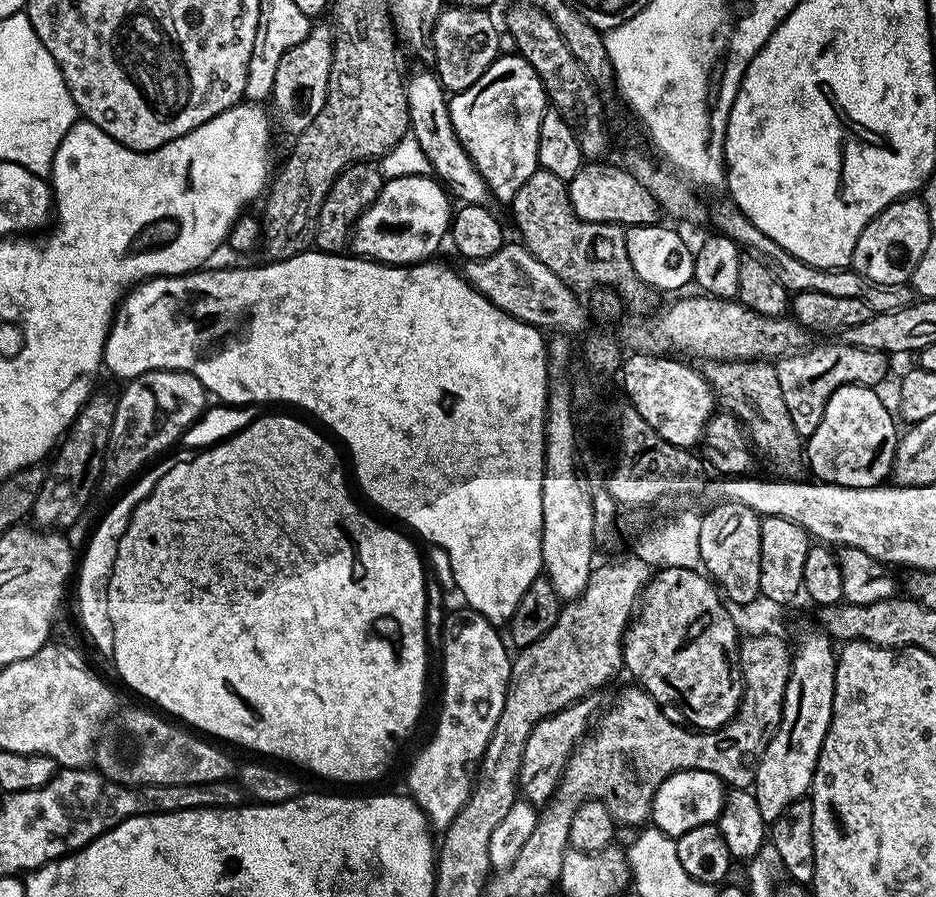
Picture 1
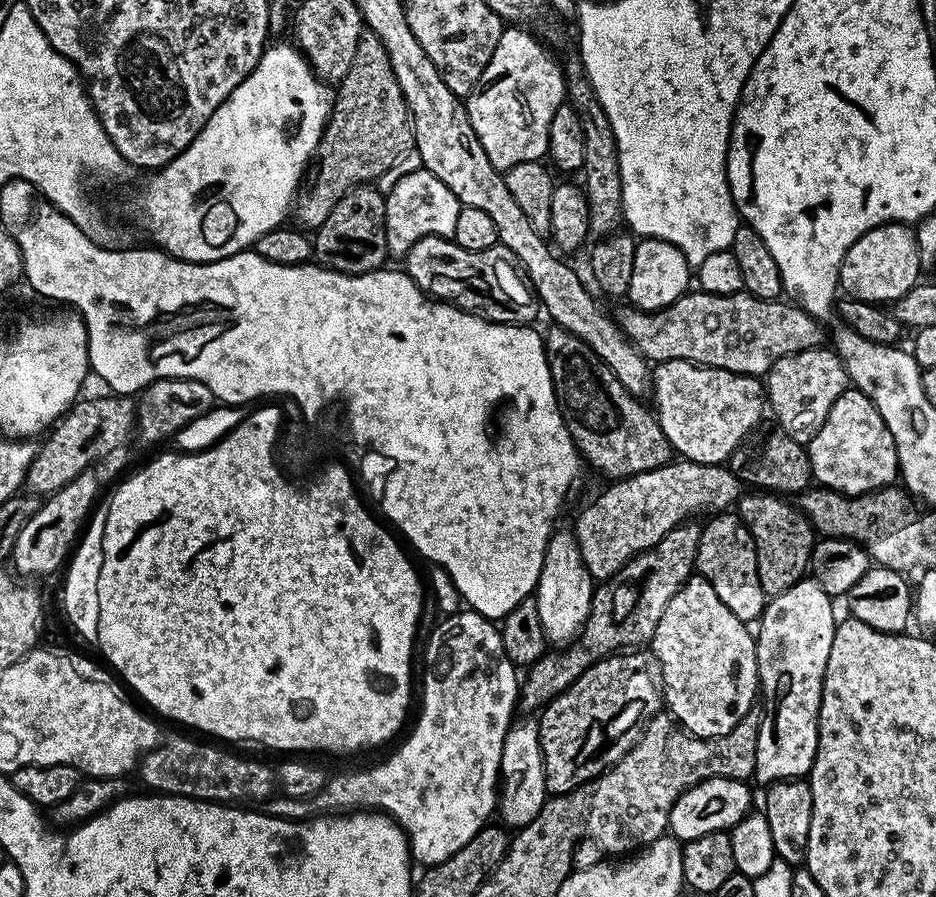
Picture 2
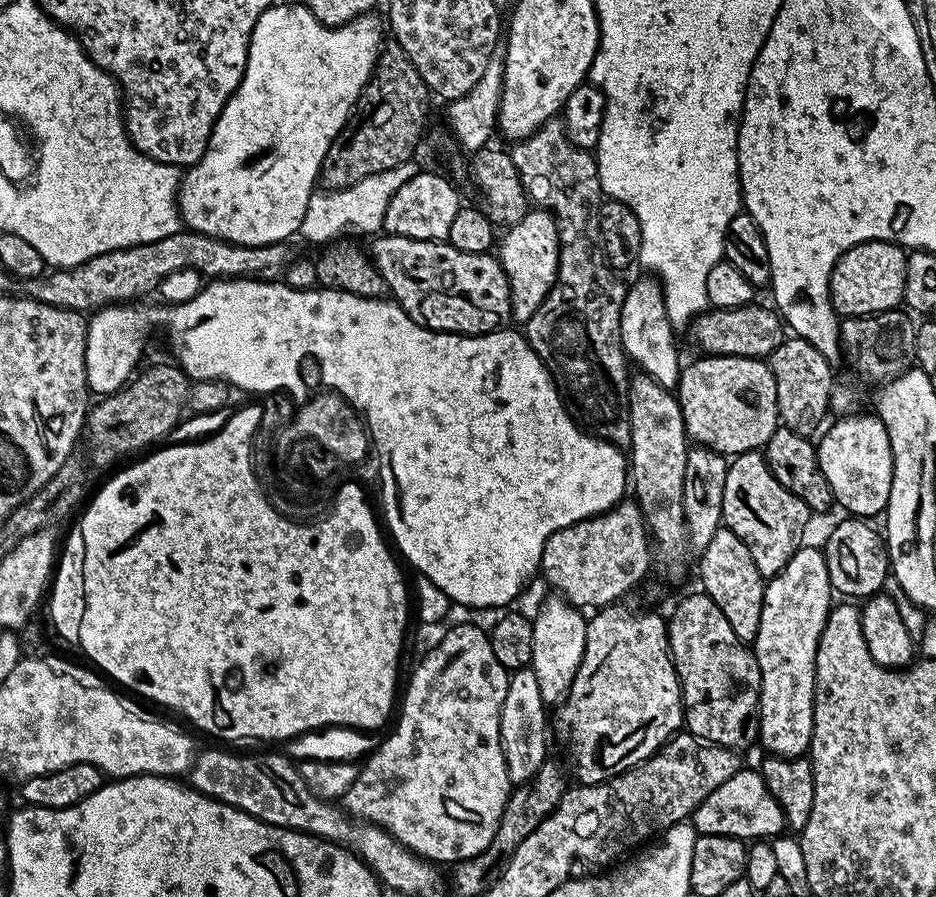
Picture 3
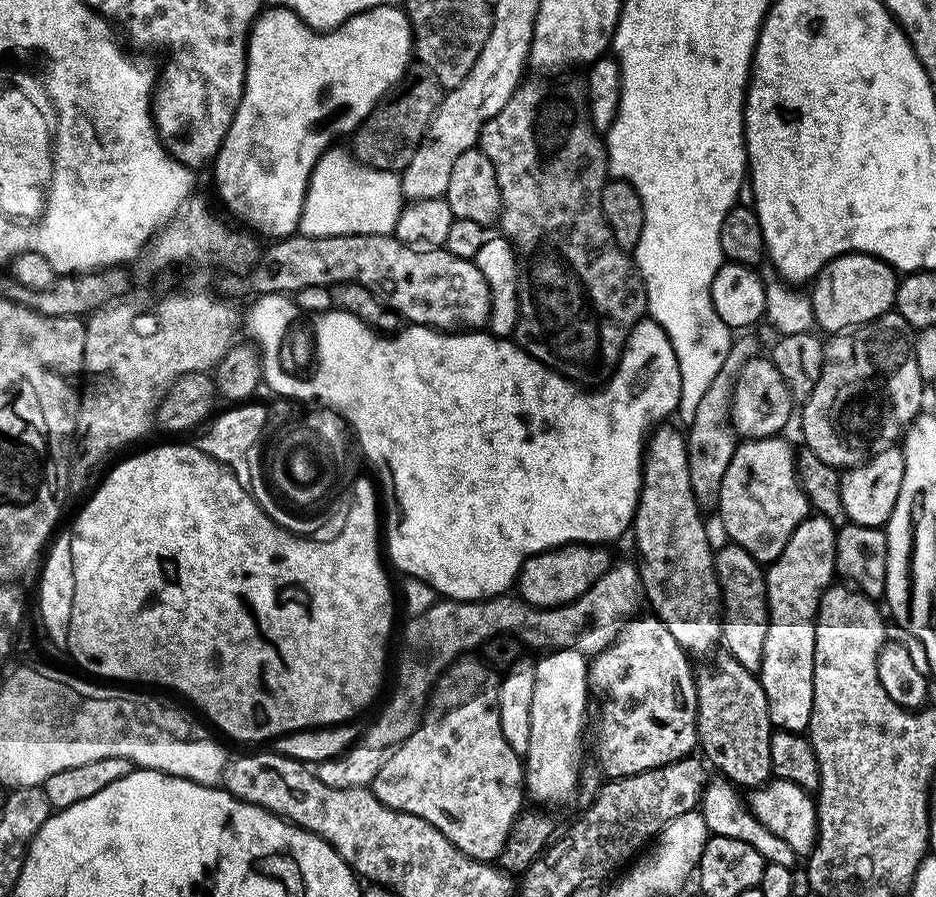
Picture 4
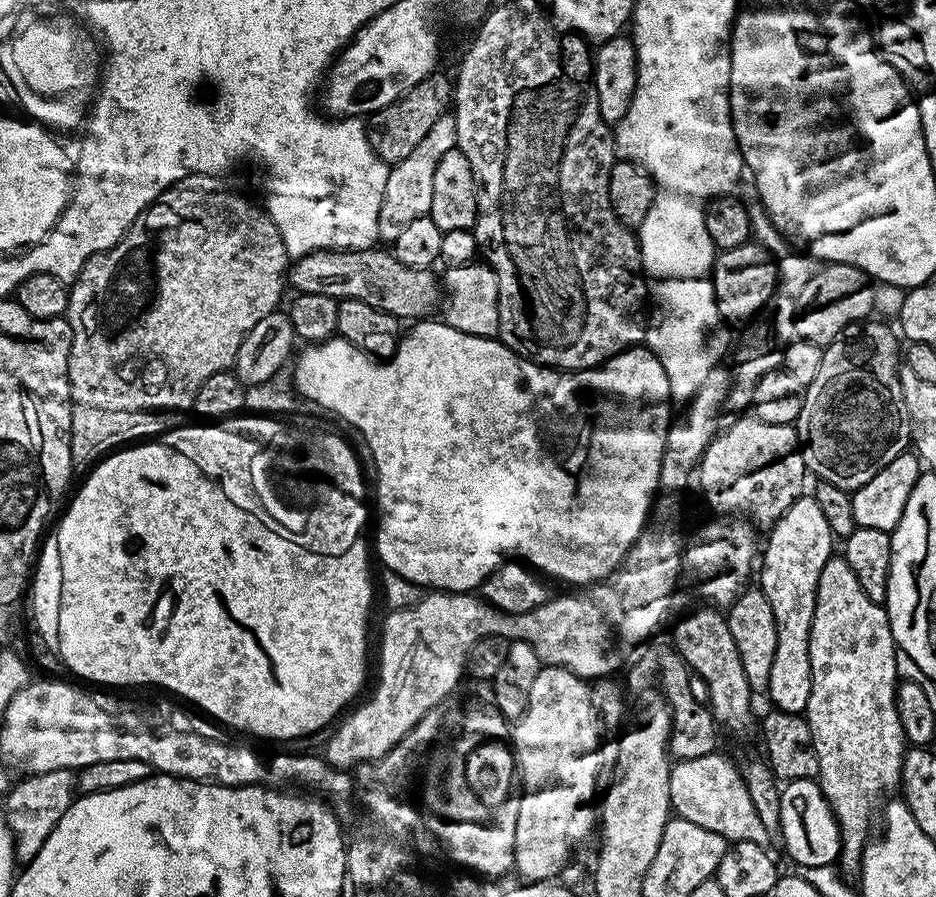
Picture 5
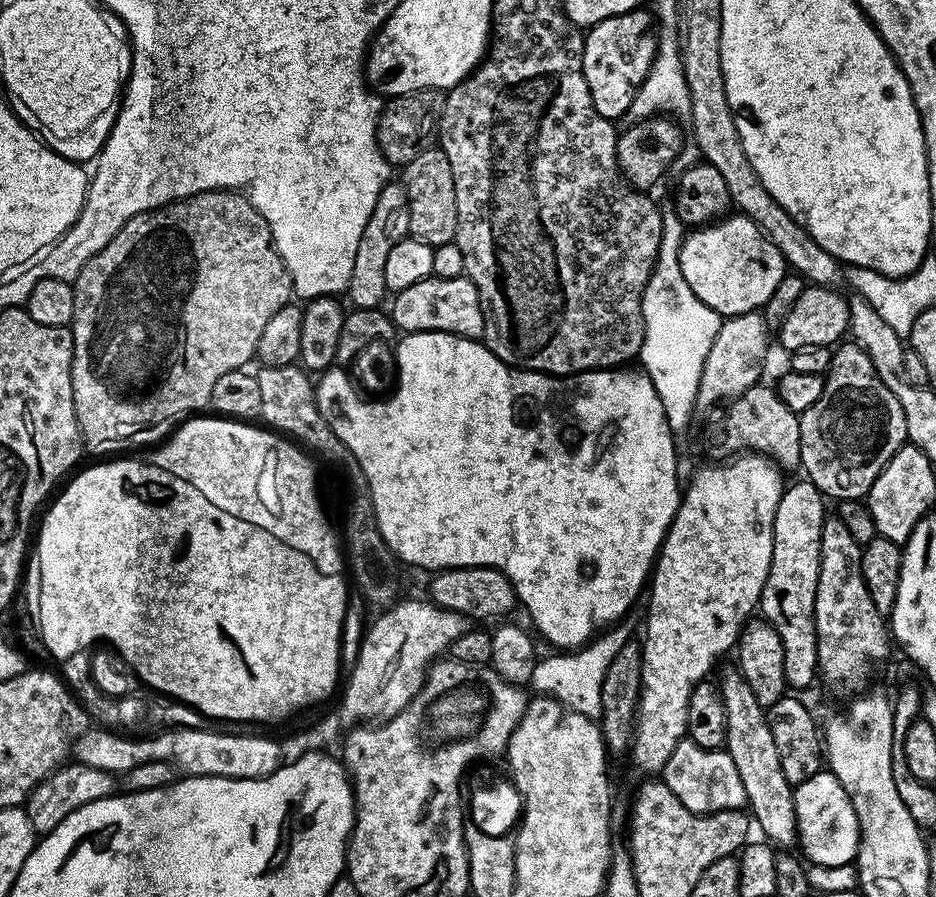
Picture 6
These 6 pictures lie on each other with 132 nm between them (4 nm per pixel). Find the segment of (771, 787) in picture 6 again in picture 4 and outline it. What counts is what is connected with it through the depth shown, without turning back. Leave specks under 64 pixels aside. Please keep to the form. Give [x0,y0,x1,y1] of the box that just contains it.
[631,422,722,657]

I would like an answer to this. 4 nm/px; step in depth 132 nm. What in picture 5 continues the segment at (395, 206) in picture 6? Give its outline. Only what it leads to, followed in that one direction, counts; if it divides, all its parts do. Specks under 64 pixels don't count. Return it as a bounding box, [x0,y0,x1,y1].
[378,114,456,242]

